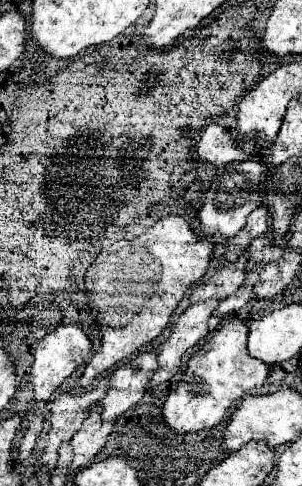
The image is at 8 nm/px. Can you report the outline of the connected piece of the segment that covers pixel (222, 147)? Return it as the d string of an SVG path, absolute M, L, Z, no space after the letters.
M209 125L195 147L197 157L215 167L223 167L231 161L245 161L255 147L253 139L235 139L221 125Z

